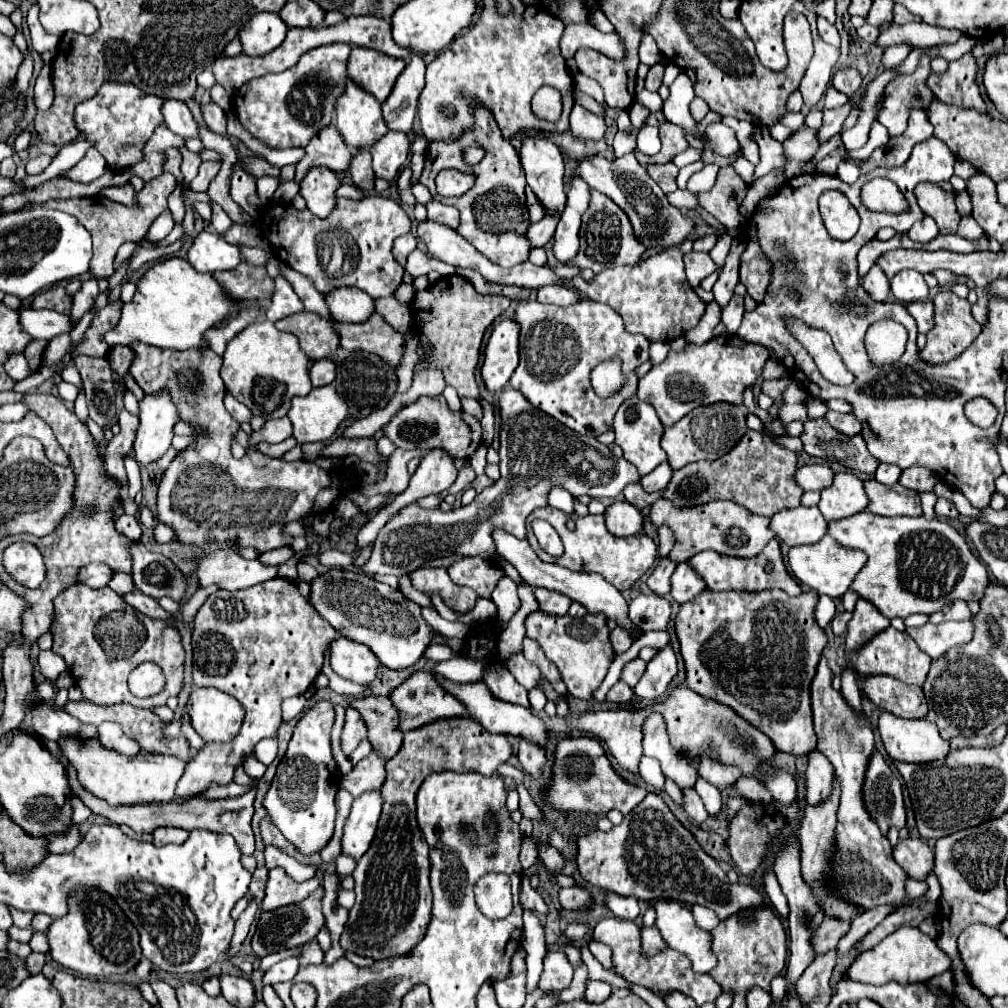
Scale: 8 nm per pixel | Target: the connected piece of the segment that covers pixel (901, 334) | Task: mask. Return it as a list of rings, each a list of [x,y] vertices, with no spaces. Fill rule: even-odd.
[[[884,319],[871,325],[865,335],[869,361],[877,367],[895,363],[905,351],[907,331],[895,321]]]

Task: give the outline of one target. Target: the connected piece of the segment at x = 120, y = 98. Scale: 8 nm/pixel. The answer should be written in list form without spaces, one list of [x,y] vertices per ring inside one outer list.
[[[103,83],[93,99],[87,99],[77,107],[77,129],[87,141],[95,143],[95,149],[107,159],[109,167],[119,171],[141,159],[141,149],[153,135],[155,127],[163,123],[161,105],[163,99],[147,95],[131,83]]]

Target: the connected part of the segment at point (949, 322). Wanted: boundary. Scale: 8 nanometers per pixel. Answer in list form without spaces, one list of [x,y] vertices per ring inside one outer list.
[[[949,289],[939,291],[933,297],[933,303],[935,303],[935,325],[927,333],[927,345],[923,347],[923,351],[919,351],[919,355],[927,363],[947,363],[957,355],[961,355],[973,343],[981,332],[982,326],[973,319],[969,301],[957,297]]]

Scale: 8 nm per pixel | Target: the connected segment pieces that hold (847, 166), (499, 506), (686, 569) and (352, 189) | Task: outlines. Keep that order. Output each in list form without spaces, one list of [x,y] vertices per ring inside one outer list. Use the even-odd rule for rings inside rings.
[[[843,161],[843,163],[839,163],[839,169],[837,169],[837,177],[841,179],[841,181],[845,181],[845,183],[855,183],[857,179],[859,179],[859,167],[857,165],[853,165],[853,163],[849,163],[849,161]]]
[[[511,387],[503,389],[499,397],[499,409],[501,409],[501,477],[499,481],[495,481],[493,487],[487,487],[481,493],[477,493],[471,505],[451,509],[449,513],[441,509],[421,509],[417,503],[403,507],[379,531],[373,543],[371,557],[365,563],[365,567],[361,567],[363,573],[367,575],[391,573],[391,575],[401,577],[423,567],[425,561],[433,561],[437,557],[449,557],[449,555],[481,557],[493,565],[499,565],[501,555],[497,555],[497,549],[493,547],[493,527],[501,527],[503,531],[509,531],[517,539],[525,539],[525,519],[533,509],[543,507],[547,503],[547,495],[551,487],[557,487],[557,485],[565,487],[575,497],[589,495],[593,499],[601,499],[601,497],[615,499],[627,483],[641,479],[637,469],[623,457],[615,457],[607,445],[599,443],[595,437],[577,435],[573,429],[565,427],[563,423],[557,423],[553,417],[531,407],[531,403],[527,403],[525,397],[519,395],[519,391]]]
[[[679,563],[671,577],[671,597],[679,605],[683,605],[683,603],[691,601],[703,589],[705,589],[703,579],[699,579],[699,575],[687,563]]]
[[[342,183],[336,190],[335,194],[337,197],[345,197],[348,199],[353,199],[355,201],[361,200],[363,198],[362,191],[353,183]]]

